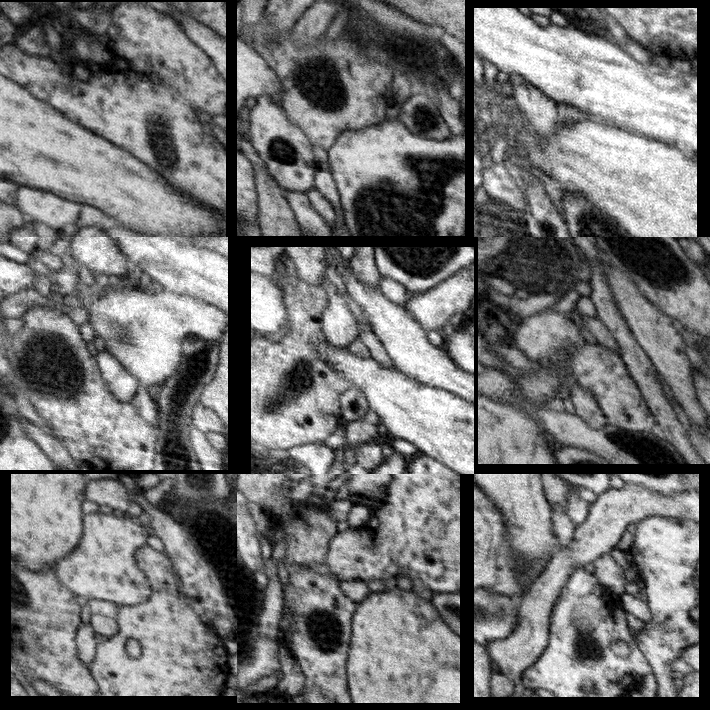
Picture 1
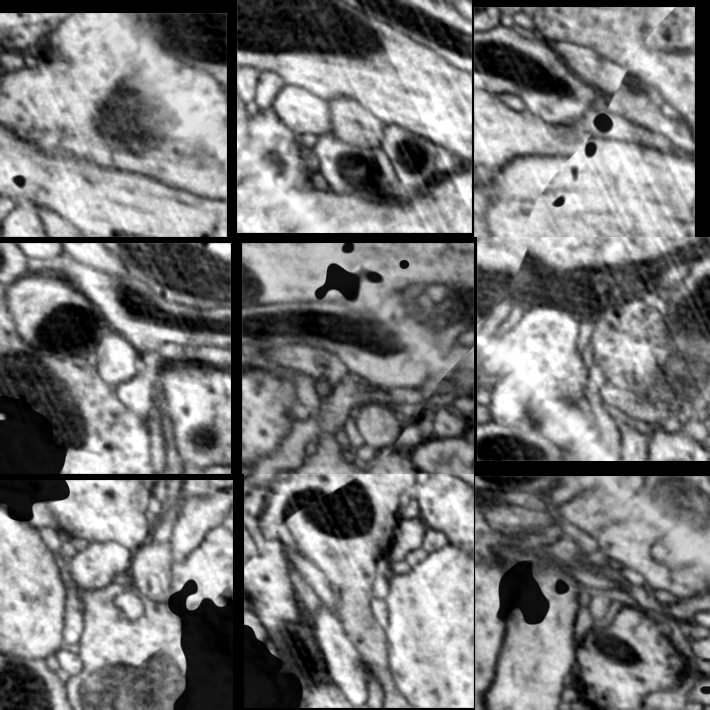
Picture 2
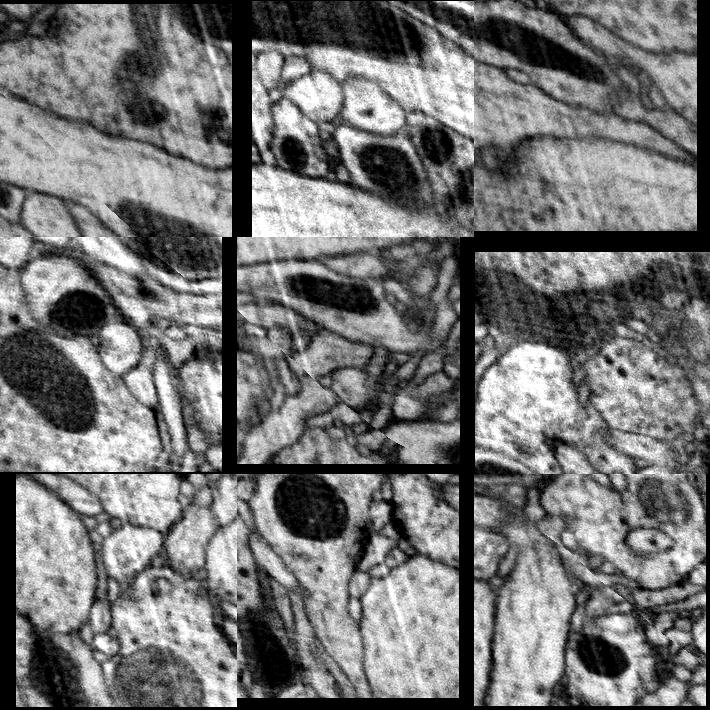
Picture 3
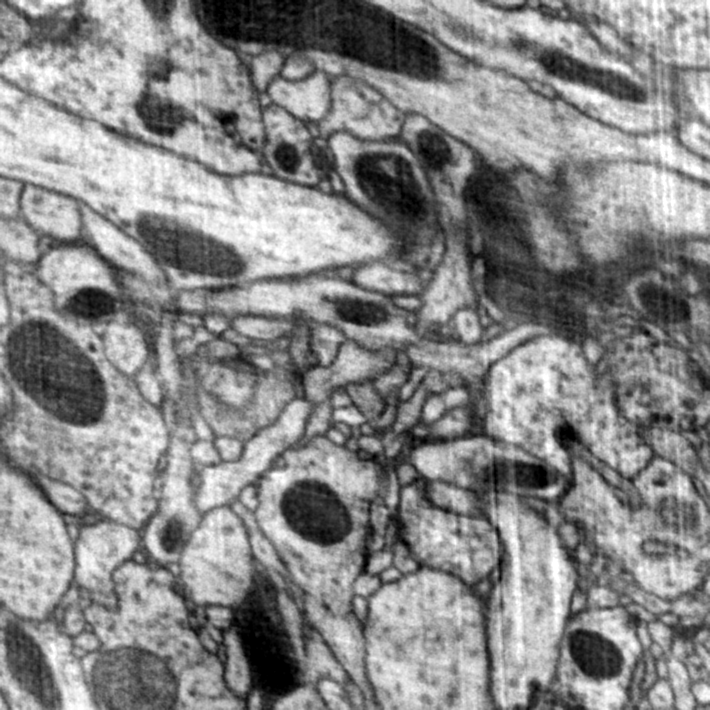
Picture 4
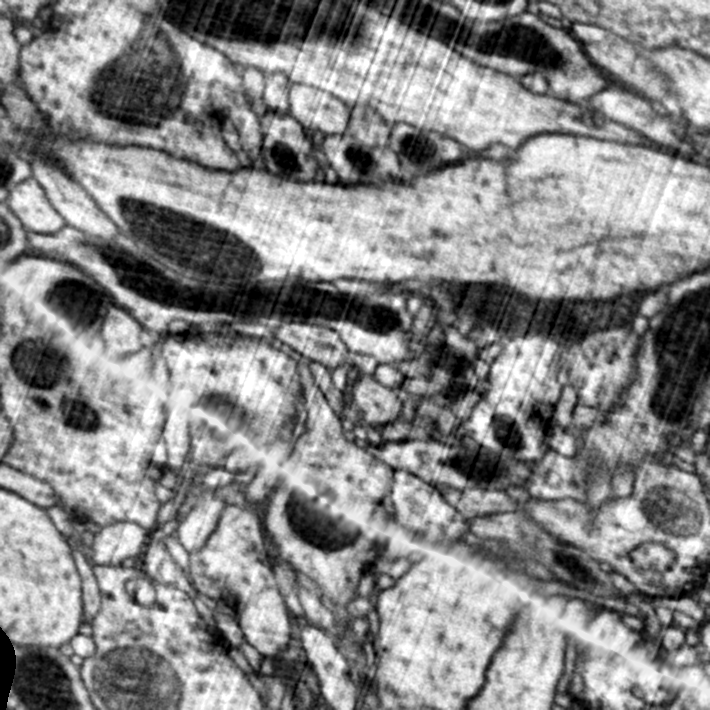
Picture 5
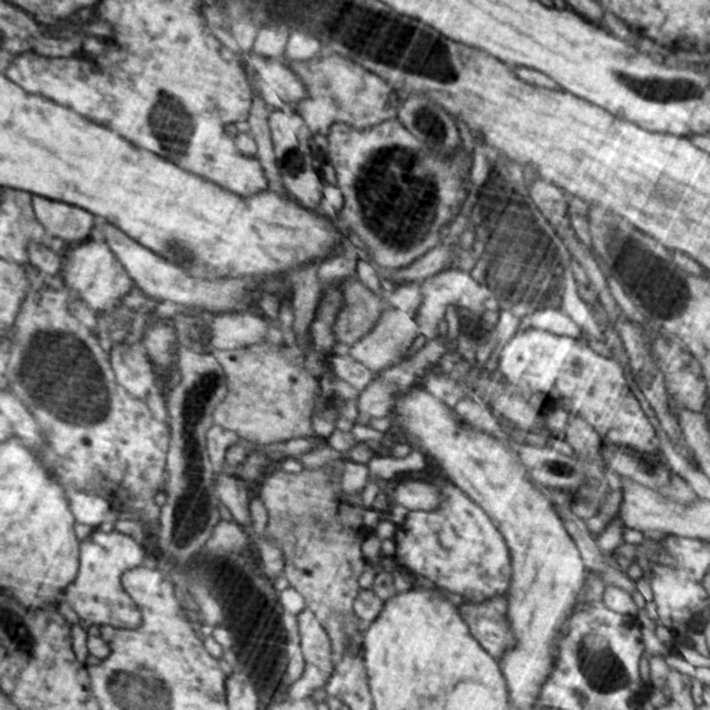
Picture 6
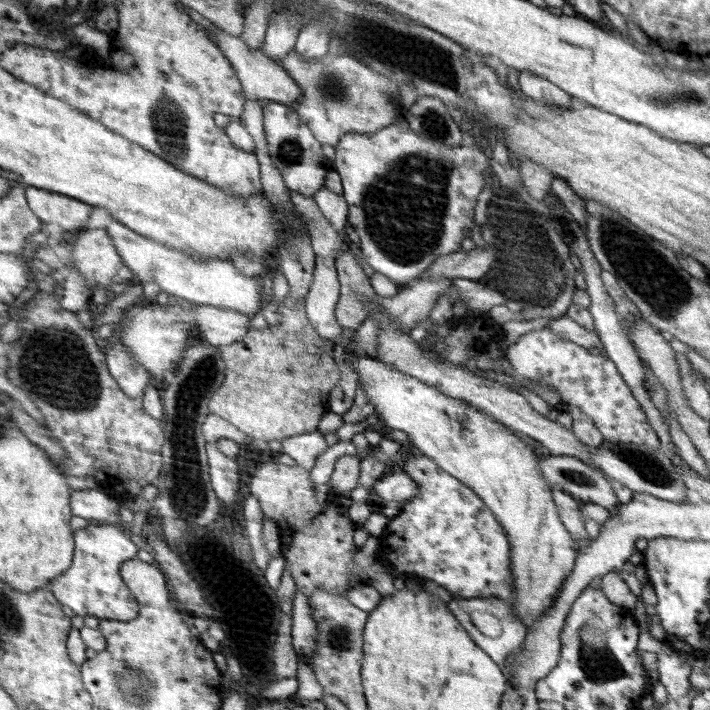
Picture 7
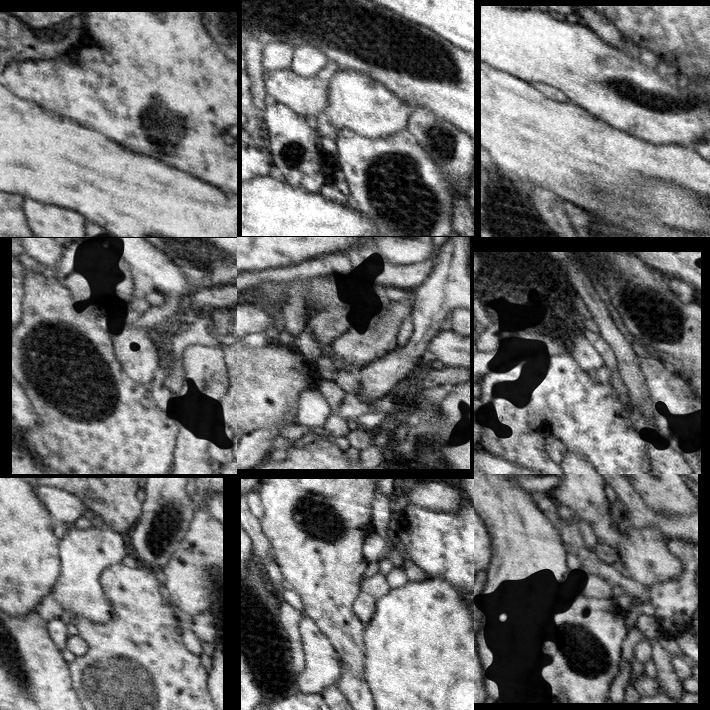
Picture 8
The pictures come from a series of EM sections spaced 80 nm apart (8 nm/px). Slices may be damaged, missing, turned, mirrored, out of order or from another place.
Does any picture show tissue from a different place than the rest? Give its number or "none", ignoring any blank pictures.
none

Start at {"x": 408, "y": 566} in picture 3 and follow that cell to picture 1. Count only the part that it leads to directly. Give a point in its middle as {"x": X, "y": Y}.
{"x": 397, "y": 637}

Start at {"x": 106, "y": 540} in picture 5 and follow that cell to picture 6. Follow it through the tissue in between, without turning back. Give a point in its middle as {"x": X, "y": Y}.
{"x": 97, "y": 595}

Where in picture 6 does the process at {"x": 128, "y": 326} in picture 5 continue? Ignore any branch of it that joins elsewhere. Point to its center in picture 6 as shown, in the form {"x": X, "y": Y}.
{"x": 133, "y": 370}

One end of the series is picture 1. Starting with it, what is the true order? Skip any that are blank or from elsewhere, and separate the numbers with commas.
1, 7, 6, 8, 4, 3, 2, 5

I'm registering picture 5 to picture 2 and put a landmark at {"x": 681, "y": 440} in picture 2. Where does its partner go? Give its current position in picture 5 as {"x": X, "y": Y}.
{"x": 667, "y": 464}

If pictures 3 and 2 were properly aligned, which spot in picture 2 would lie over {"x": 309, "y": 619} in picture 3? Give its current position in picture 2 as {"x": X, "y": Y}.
{"x": 335, "y": 615}

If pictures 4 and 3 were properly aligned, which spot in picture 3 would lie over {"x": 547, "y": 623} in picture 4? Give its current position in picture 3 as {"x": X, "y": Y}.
{"x": 552, "y": 625}

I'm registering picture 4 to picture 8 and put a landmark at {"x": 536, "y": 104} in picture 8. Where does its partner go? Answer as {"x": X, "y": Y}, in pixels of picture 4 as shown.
{"x": 528, "y": 98}

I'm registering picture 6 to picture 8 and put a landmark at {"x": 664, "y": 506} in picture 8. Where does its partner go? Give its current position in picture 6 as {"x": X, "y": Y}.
{"x": 671, "y": 506}

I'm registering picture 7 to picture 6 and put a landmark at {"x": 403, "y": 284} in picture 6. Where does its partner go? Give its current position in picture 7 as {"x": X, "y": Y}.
{"x": 408, "y": 291}

